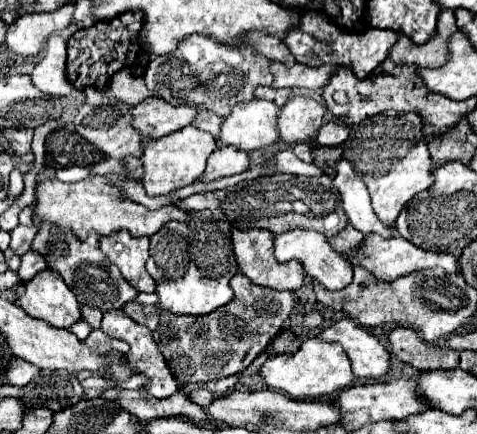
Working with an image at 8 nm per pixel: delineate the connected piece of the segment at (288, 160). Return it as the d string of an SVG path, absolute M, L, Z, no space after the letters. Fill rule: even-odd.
M284 149L276 155L274 171L264 173L264 175L272 175L272 173L290 173L290 175L300 175L300 177L320 177L320 175L324 175L318 167L312 167L312 163L302 163L300 159L296 159L292 149Z

